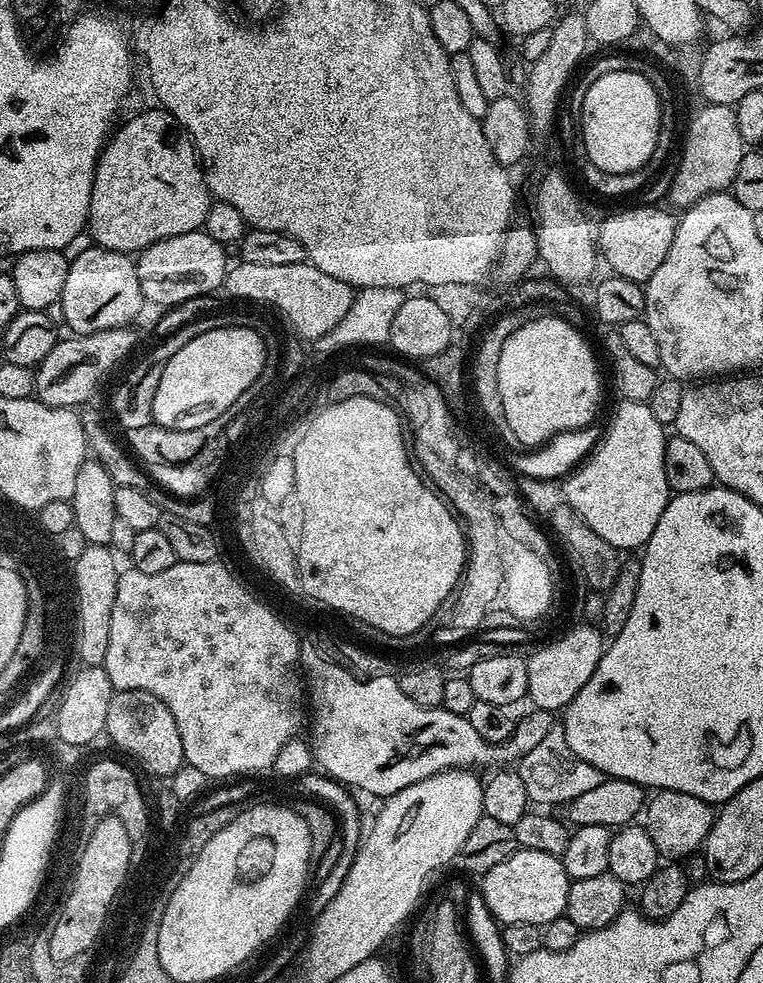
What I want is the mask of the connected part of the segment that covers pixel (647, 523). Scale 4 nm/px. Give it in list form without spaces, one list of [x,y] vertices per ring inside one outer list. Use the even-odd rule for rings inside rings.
[[[626,400],[617,405],[602,439],[587,459],[567,474],[563,499],[612,548],[640,550],[654,534],[654,526],[658,526],[670,499],[664,465],[666,428],[650,414],[647,403]]]

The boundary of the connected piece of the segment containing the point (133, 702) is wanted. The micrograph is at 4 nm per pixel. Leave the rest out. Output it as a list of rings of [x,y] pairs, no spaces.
[[[126,690],[125,692],[113,691],[110,710],[106,714],[104,732],[124,752],[129,752],[146,771],[152,776],[167,778],[173,776],[180,767],[186,763],[182,750],[182,734],[178,734],[178,722],[174,722],[174,714],[154,694],[142,690]]]

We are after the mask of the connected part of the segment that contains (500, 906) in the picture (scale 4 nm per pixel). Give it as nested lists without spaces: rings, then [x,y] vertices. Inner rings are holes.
[[[520,848],[510,854],[506,862],[498,862],[494,870],[483,873],[481,880],[484,881],[478,885],[478,891],[484,896],[486,906],[501,925],[530,922],[543,926],[564,915],[570,881],[563,859],[559,856],[542,854],[542,850]]]

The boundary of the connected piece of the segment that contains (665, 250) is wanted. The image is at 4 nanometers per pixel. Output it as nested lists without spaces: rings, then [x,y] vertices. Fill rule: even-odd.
[[[635,206],[620,212],[617,216],[608,216],[598,224],[598,252],[609,264],[615,275],[633,280],[643,285],[662,266],[666,254],[670,254],[670,246],[676,234],[677,217],[671,216],[664,206]]]

